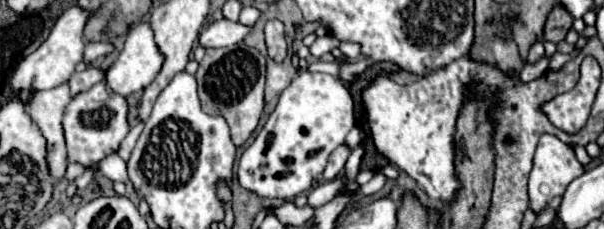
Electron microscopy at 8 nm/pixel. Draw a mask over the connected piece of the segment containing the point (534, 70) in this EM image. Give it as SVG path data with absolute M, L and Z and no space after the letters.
M544 55L539 63L531 64L527 62L523 67L523 71L520 71L519 79L521 79L523 83L527 83L527 81L533 81L533 79L541 77L541 75L549 69L549 60L550 59Z

